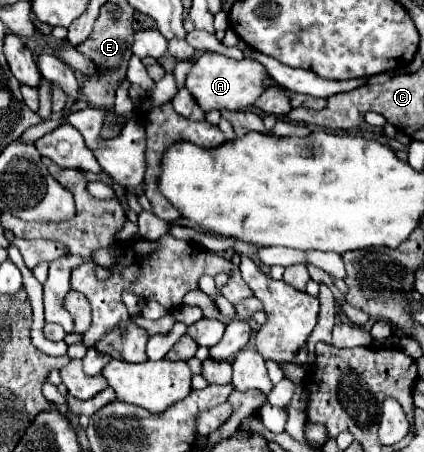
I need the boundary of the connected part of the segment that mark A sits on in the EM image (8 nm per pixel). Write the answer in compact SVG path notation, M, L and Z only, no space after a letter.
M204 53L194 61L194 65L186 77L184 87L190 91L190 95L194 97L194 101L198 103L198 107L204 113L208 113L212 109L216 109L216 111L222 111L222 109L240 111L240 109L250 107L262 95L264 87L260 87L260 83L264 81L264 75L268 75L268 73L258 61L252 61L252 59L234 61L226 55Z

